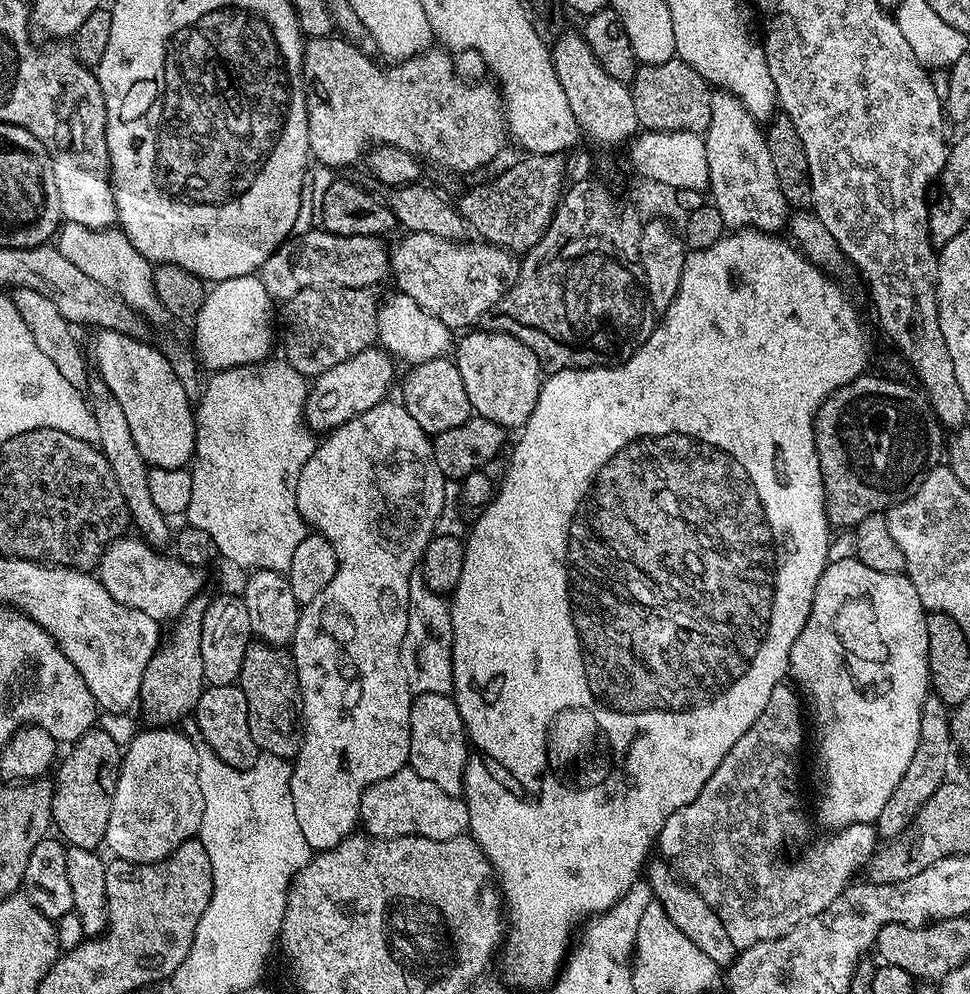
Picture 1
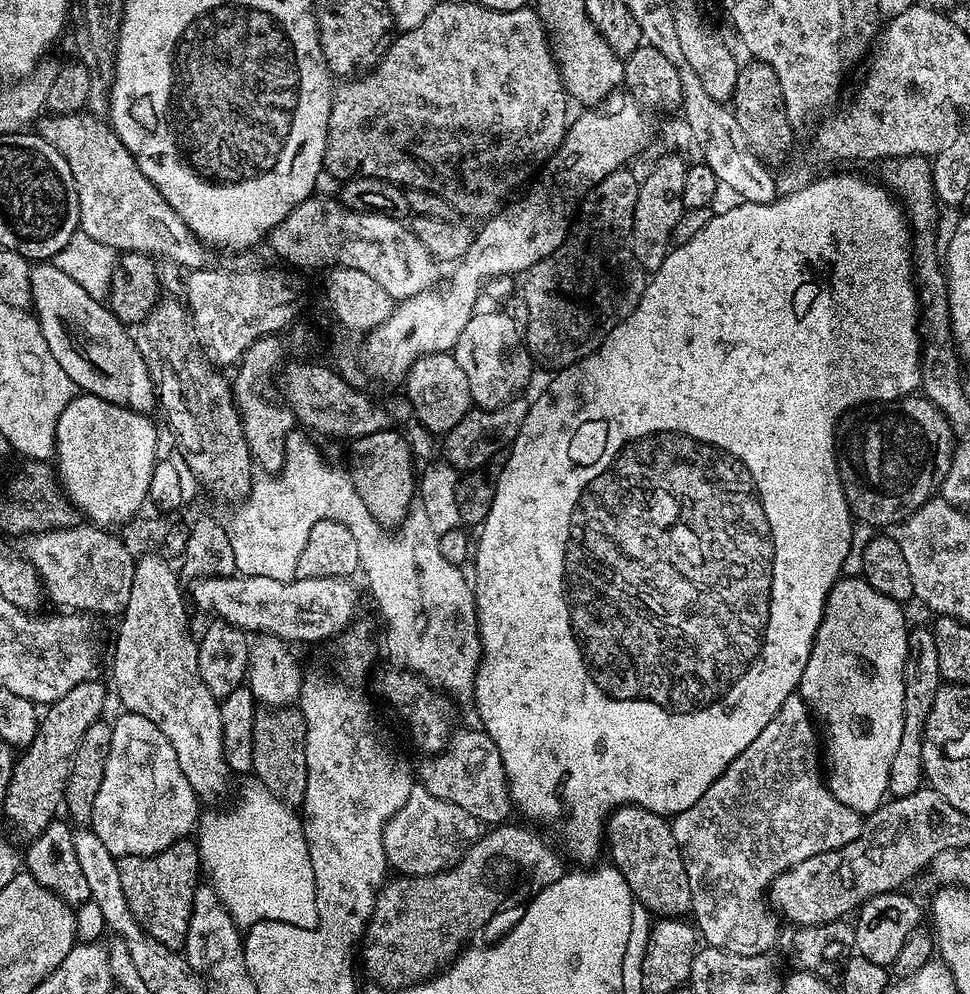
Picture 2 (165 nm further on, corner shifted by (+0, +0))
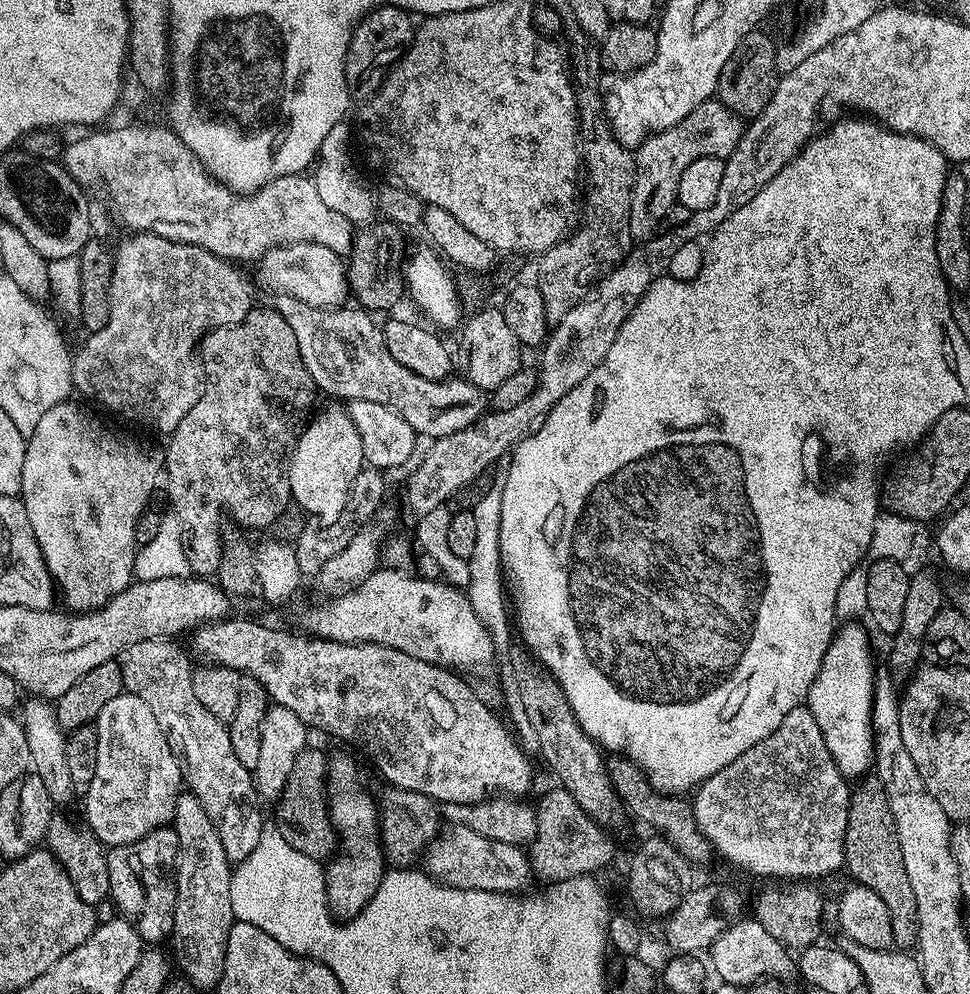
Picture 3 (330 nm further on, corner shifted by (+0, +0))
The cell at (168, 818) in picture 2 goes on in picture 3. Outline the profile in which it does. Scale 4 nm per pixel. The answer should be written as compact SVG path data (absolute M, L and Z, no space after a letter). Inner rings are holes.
M123 691L118 698L110 698L110 702L106 702L106 706L102 706L102 714L96 716L94 727L98 734L98 766L94 766L94 782L90 782L88 791L83 793L82 796L82 800L84 800L84 816L88 819L86 821L87 827L98 837L101 844L115 846L138 842L138 838L150 834L150 830L158 830L171 825L173 823L172 815L176 809L176 800L182 794L182 769L179 760L172 753L172 747L168 745L168 739L162 730L162 726L158 726L158 718L154 718L154 710L150 710L150 706L146 706L146 702L142 702L142 698Z

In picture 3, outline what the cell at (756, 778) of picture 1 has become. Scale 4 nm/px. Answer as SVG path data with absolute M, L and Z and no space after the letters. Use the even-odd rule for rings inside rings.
M798 706L794 710L790 710L790 714L786 714L786 718L782 718L782 726L778 726L778 730L774 730L774 734L770 734L770 738L762 738L762 742L758 742L758 746L750 746L750 750L746 750L746 754L742 754L738 758L734 758L734 762L730 762L730 766L726 766L722 770L718 770L718 774L711 776L705 784L701 784L695 789L694 797L691 801L692 817L696 819L696 825L701 834L708 839L712 845L712 851L717 857L721 856L728 864L733 864L736 868L741 868L744 872L754 872L758 876L768 876L764 878L808 878L804 876L826 876L830 872L844 868L844 839L846 838L846 818L848 817L848 798L850 795L849 781L838 770L838 766L834 762L834 758L830 758L830 750L826 750L826 738L822 738L822 730L818 730L818 722L814 722L814 714L810 714L810 710L806 706Z

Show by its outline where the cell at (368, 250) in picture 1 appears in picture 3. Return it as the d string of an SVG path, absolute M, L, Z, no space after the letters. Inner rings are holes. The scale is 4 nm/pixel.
M136 232L129 240L120 244L120 249L115 249L112 261L112 277L110 278L110 298L108 299L108 321L102 330L91 333L85 342L84 348L75 349L72 357L72 386L77 393L81 392L88 400L101 404L108 412L121 416L124 420L133 420L136 424L145 424L156 432L170 434L190 414L194 402L198 402L202 387L202 372L198 367L198 345L205 334L215 328L226 328L229 324L242 322L252 312L252 288L248 280L239 272L237 265L230 260L223 260L221 256L215 256L210 250L206 250L201 244L183 244L177 240L167 240L161 236L155 236L152 232Z

